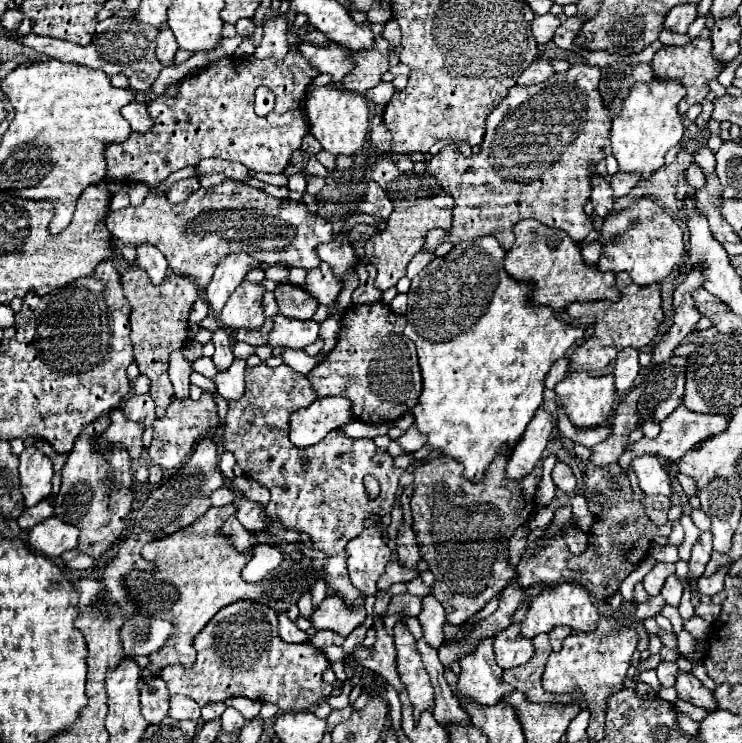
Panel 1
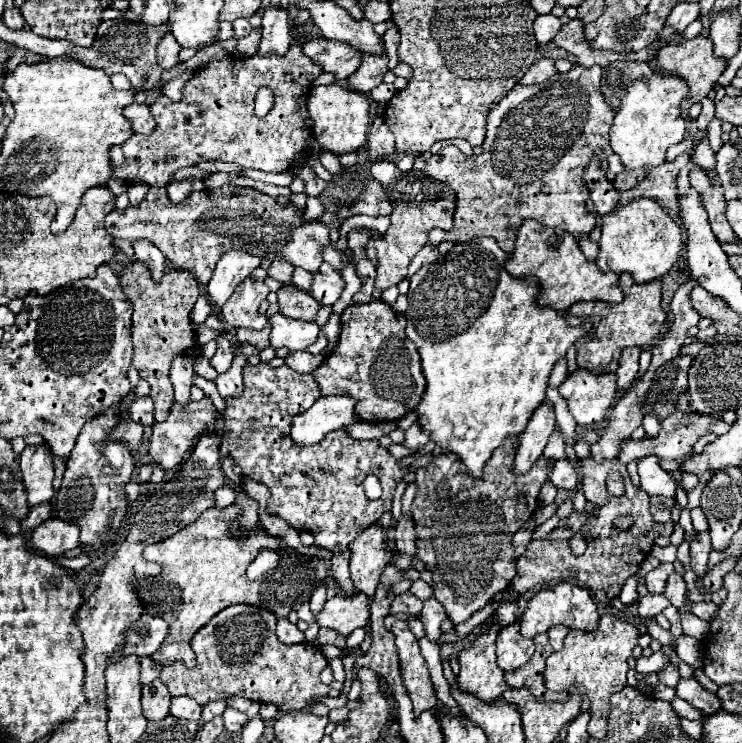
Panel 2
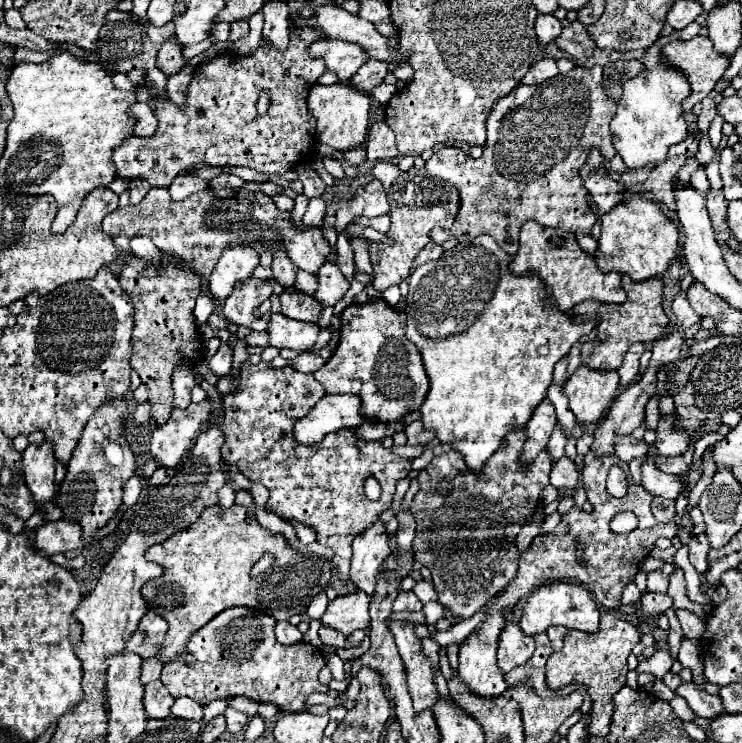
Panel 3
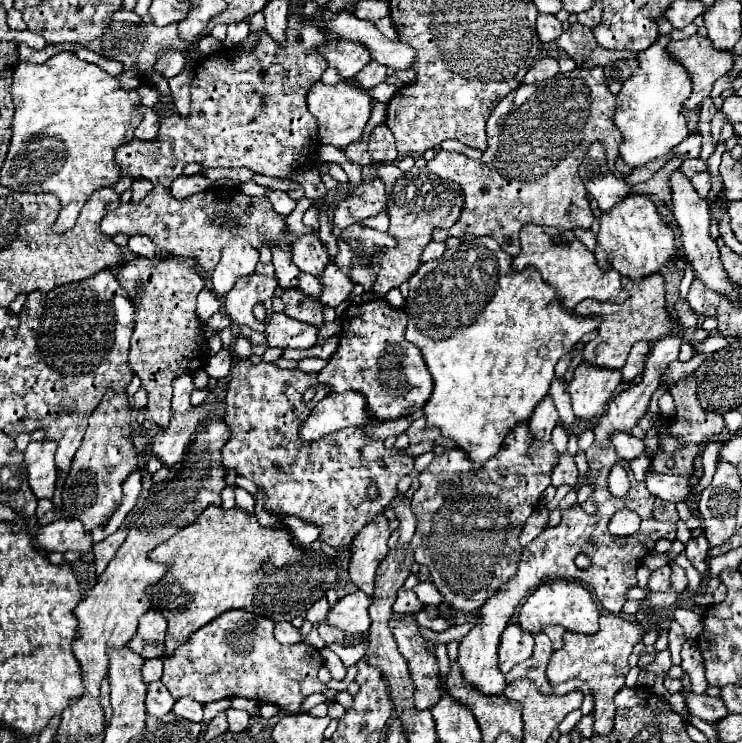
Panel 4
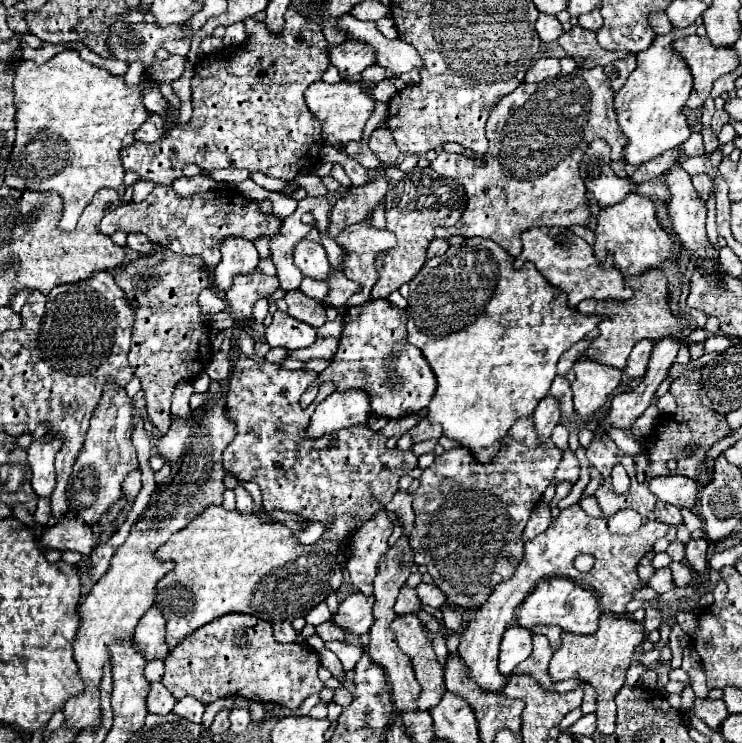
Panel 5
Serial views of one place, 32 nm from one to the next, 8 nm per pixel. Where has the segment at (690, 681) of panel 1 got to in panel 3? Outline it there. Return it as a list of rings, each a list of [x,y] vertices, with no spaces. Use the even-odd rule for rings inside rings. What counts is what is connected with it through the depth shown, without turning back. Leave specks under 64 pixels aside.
[[[694,682],[682,684],[682,686],[676,690],[676,694],[682,696],[682,698],[688,702],[690,710],[692,710],[696,716],[700,716],[700,718],[712,720],[712,716],[726,714],[720,696],[710,696],[710,694],[706,694],[704,690],[698,690]]]

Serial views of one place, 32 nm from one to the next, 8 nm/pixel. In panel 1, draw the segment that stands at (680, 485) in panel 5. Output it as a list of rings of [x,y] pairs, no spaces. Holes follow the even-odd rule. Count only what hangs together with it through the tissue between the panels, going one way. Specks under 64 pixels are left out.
[[[644,456],[632,462],[634,464],[634,472],[640,478],[640,488],[644,494],[664,494],[670,496],[674,492],[670,476],[666,472],[666,468],[660,464],[660,460],[656,456]]]

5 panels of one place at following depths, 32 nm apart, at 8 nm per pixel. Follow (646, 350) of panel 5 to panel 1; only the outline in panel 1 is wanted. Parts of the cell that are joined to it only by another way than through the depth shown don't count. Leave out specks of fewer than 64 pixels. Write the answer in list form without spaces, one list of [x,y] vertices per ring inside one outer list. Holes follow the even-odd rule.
[[[624,348],[620,354],[618,354],[618,360],[616,360],[616,368],[612,372],[612,376],[616,378],[616,390],[620,396],[628,394],[628,390],[632,390],[634,386],[634,380],[638,376],[638,350],[636,348]]]

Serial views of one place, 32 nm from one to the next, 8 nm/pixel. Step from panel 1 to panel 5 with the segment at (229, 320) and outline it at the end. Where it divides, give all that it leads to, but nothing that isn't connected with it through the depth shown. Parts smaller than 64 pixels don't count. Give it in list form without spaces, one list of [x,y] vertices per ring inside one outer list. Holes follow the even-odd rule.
[[[258,270],[244,276],[236,276],[236,280],[232,280],[232,288],[226,292],[228,312],[238,322],[246,322],[258,328],[256,322],[252,320],[252,306],[256,300],[272,296],[276,288],[278,288],[278,278],[270,278]]]

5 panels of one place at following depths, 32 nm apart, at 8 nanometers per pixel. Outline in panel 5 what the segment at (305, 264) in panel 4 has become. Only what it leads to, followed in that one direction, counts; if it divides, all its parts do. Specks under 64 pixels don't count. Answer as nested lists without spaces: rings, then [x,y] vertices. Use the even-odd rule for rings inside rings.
[[[300,240],[294,248],[294,264],[302,270],[304,276],[314,280],[328,280],[330,264],[322,244],[312,240]]]

